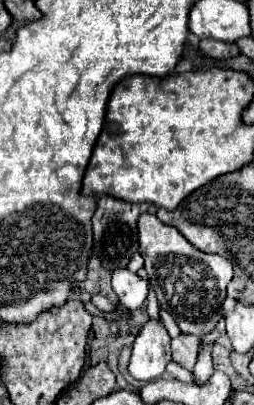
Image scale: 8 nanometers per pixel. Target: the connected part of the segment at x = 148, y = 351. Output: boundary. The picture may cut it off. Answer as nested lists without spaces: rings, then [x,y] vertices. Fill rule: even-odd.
[[[149,320],[135,344],[133,344],[133,354],[131,354],[131,362],[129,362],[129,374],[135,380],[155,380],[161,378],[165,372],[165,366],[171,360],[171,348],[169,348],[169,334],[163,328],[161,320]]]

